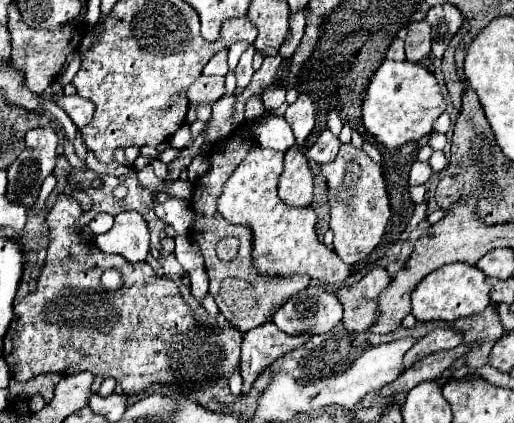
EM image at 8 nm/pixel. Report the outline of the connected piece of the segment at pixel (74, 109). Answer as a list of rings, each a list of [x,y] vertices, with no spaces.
[[[74,94],[74,96],[62,96],[62,98],[56,100],[56,104],[72,118],[72,122],[78,128],[84,128],[92,120],[92,114],[94,114],[92,102],[80,98],[78,94]]]

